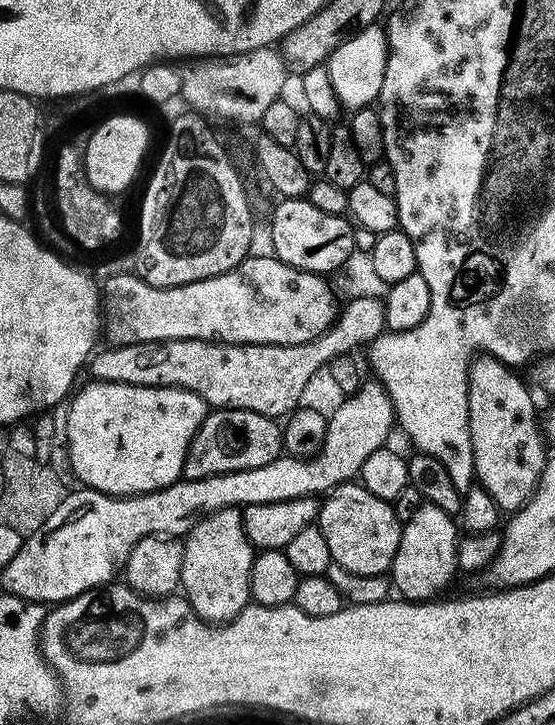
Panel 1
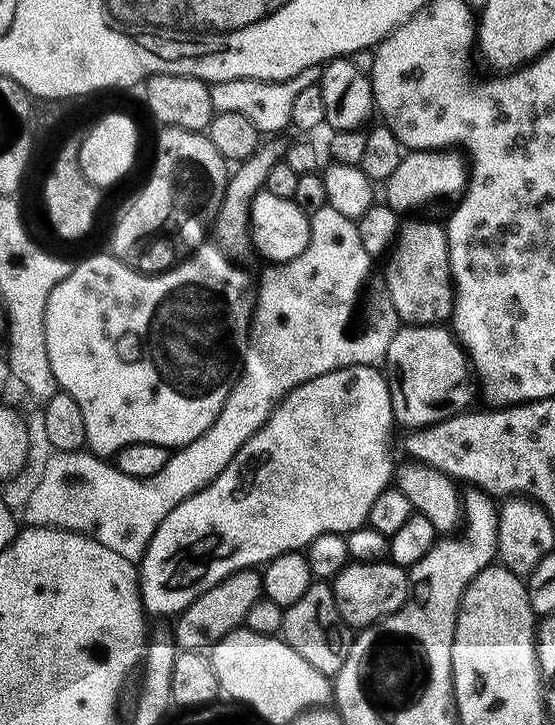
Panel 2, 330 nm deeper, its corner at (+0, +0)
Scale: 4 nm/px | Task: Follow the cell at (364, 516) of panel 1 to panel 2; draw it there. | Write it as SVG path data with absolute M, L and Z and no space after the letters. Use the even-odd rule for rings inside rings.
M387 559L348 562L336 576L331 578L330 583L334 602L338 606L338 614L352 630L363 630L380 620L385 620L410 599L407 571Z

